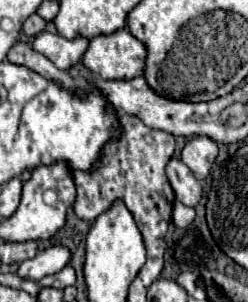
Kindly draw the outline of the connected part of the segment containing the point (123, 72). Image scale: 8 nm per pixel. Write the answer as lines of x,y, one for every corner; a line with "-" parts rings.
126,29
114,31
110,35
96,35
90,39
90,45
82,57
84,67
88,67
92,73
96,73
102,79
132,79
136,75
142,75
144,69
144,57
146,49
136,37
132,37

